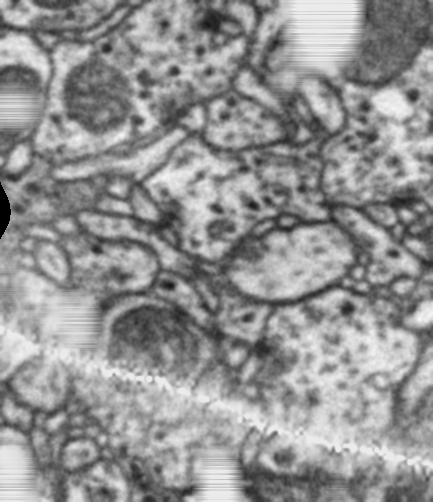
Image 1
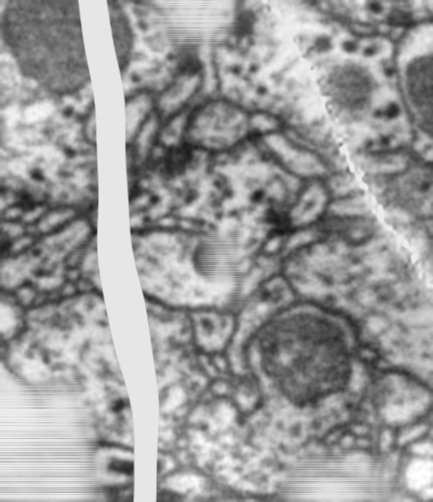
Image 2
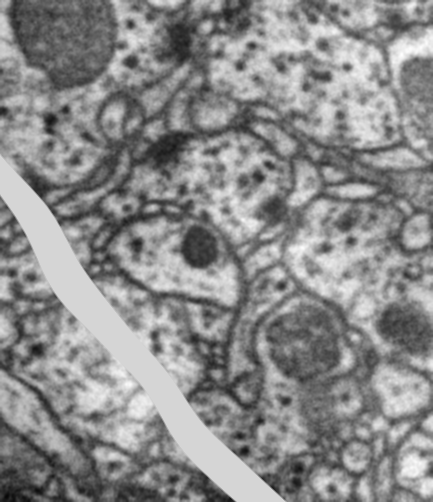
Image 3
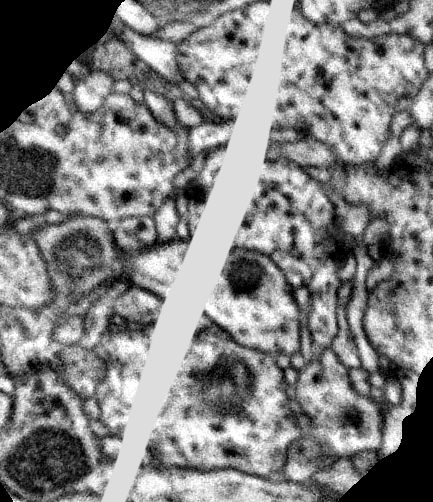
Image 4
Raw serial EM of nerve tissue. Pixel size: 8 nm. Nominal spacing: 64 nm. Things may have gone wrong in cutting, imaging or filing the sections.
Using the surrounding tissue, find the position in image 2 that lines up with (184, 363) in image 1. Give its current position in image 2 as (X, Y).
(265, 365)

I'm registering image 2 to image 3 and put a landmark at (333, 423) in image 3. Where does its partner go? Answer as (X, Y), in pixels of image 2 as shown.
(336, 438)

